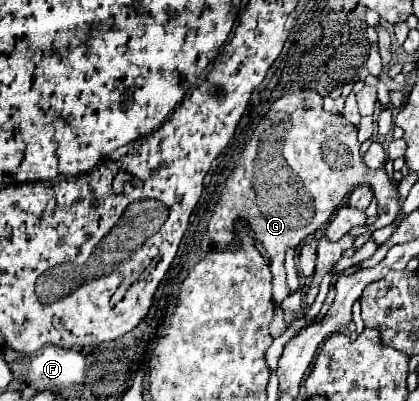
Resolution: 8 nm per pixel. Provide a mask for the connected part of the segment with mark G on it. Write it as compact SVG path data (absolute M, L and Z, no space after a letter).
M303 90L291 94L303 96L281 96L273 102L271 110L261 118L251 140L245 144L235 168L229 172L209 220L209 238L219 246L235 244L235 224L239 220L255 232L255 242L265 250L273 266L273 300L277 304L291 292L283 268L285 252L319 230L347 200L353 188L371 180L379 212L374 224L350 230L354 238L391 224L402 208L398 191L387 178L385 169L369 170L363 164L357 128L347 124L343 116L325 112L323 98L317 92Z

